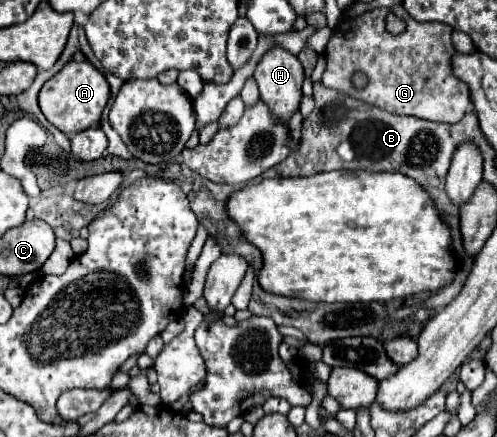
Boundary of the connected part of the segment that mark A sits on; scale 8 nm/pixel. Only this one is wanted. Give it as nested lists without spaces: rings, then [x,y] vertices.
[[[72,60],[56,76],[46,80],[46,84],[38,94],[38,104],[50,124],[54,124],[66,136],[74,136],[76,132],[82,132],[100,120],[108,98],[110,98],[110,86],[104,74],[98,72],[90,62]]]

